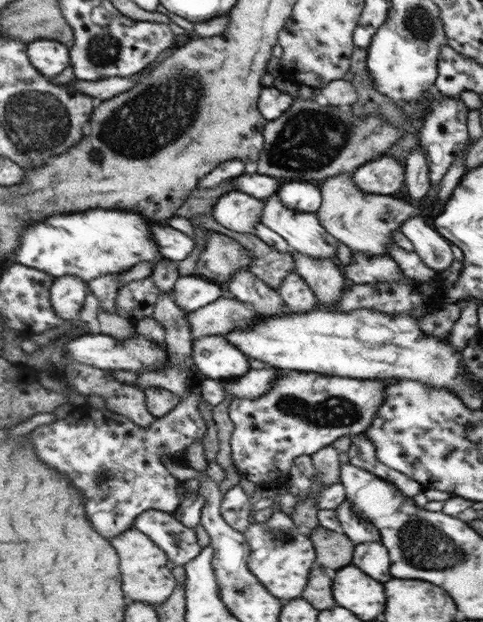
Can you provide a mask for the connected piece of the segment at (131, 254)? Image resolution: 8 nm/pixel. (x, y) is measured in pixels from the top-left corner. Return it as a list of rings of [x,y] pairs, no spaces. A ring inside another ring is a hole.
[[[89,209],[55,215],[26,229],[16,257],[19,264],[54,278],[69,275],[86,282],[106,274],[124,273],[141,263],[152,264],[154,268],[164,258],[152,240],[148,223],[131,210]]]

